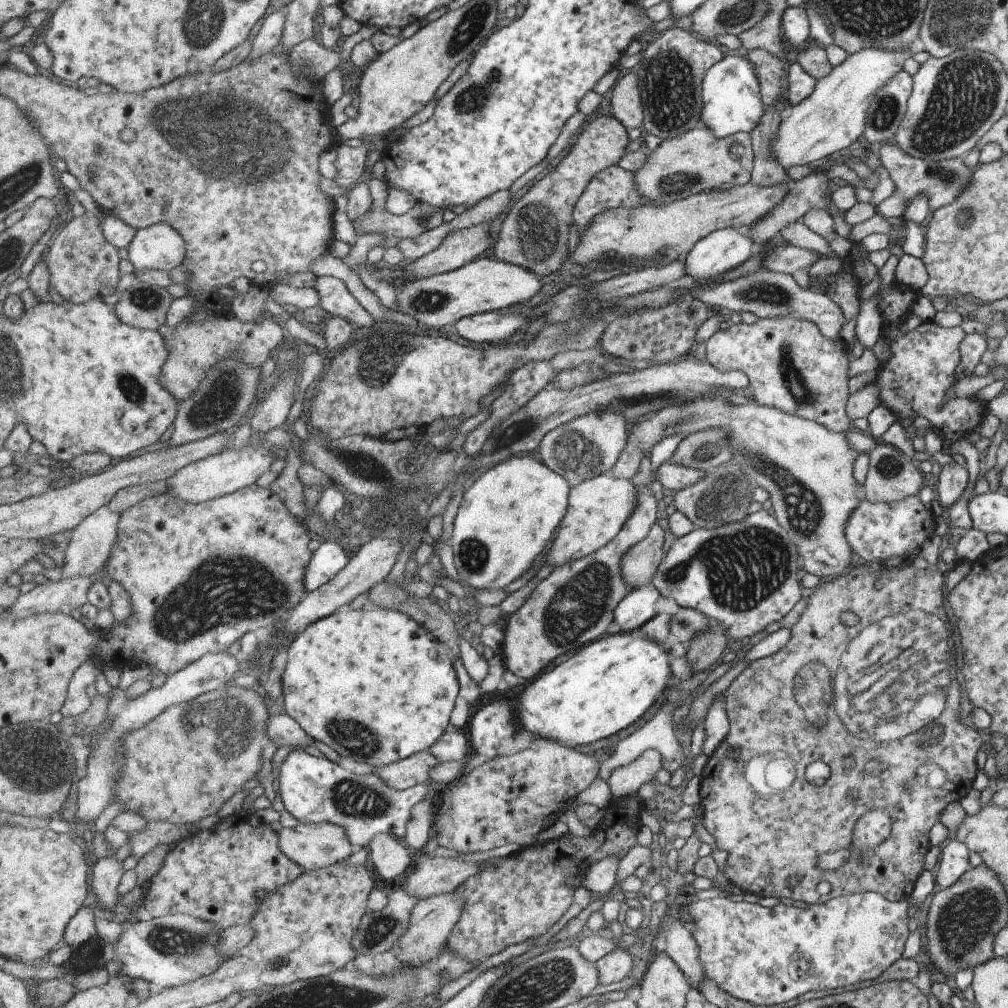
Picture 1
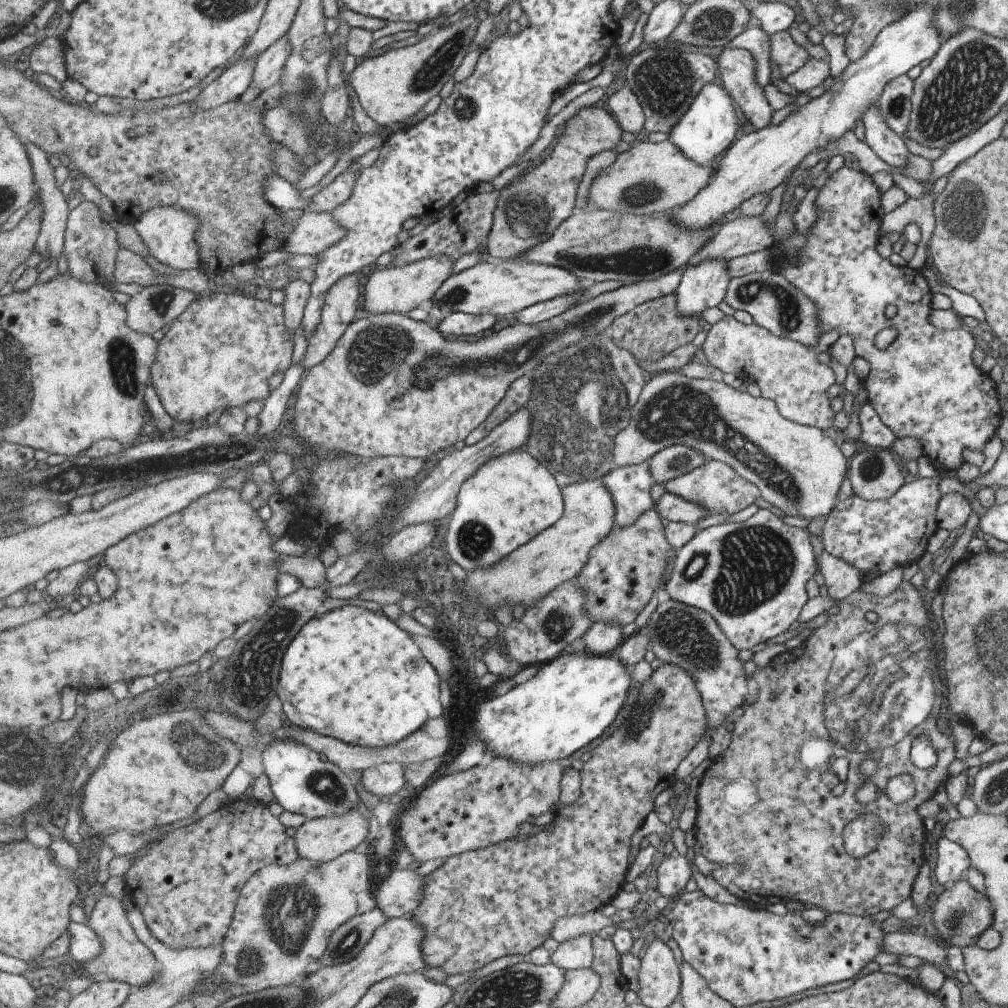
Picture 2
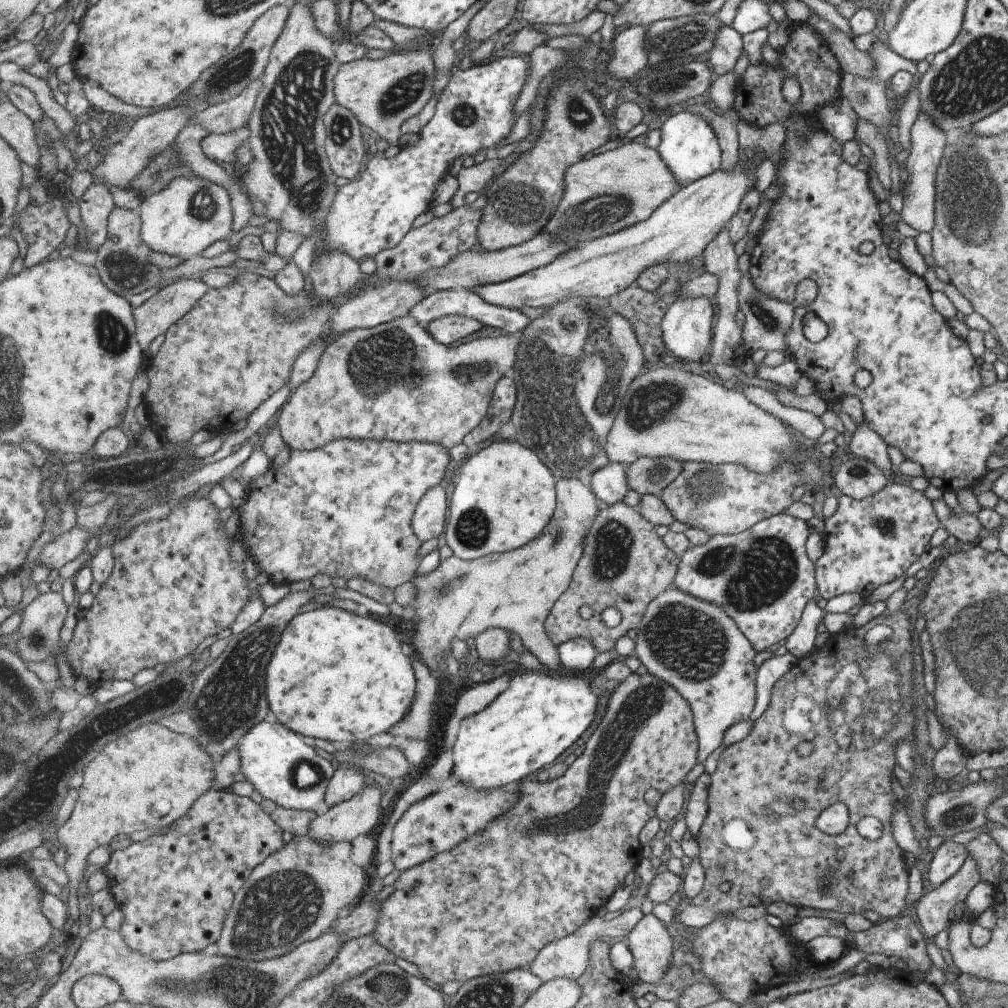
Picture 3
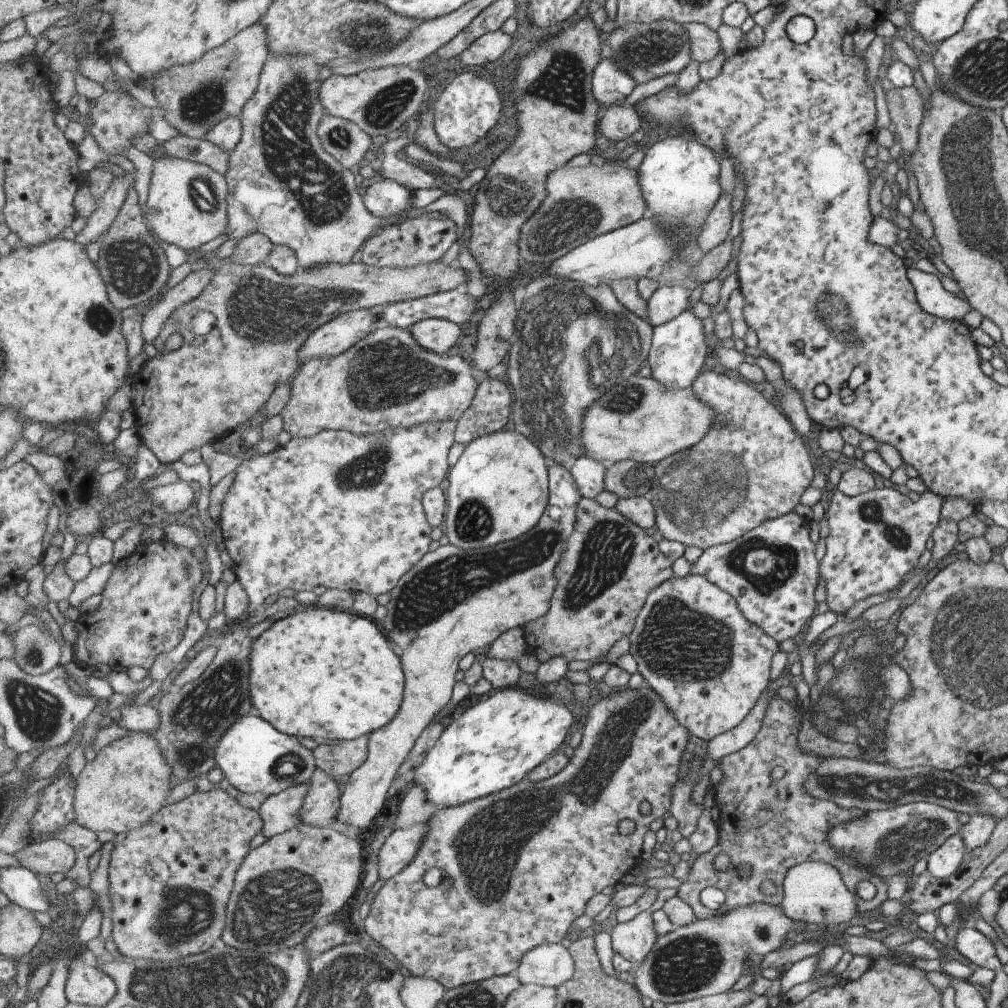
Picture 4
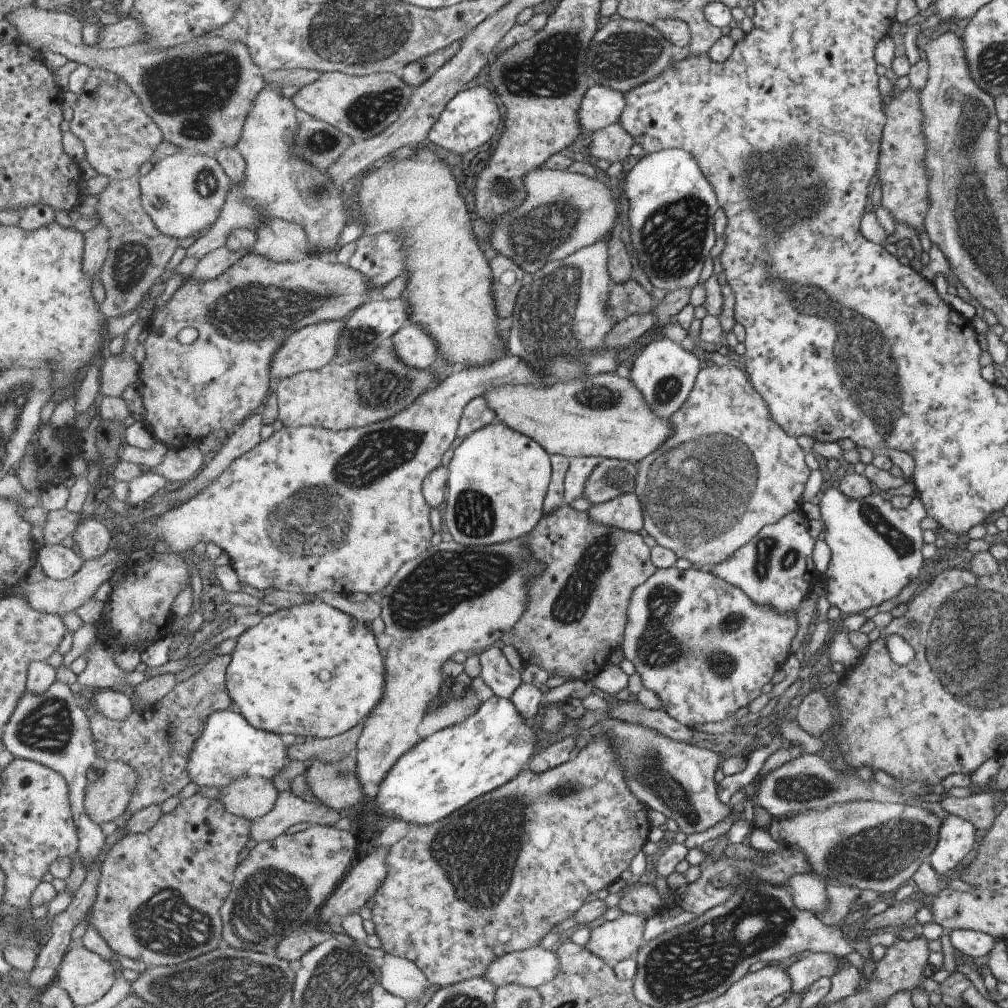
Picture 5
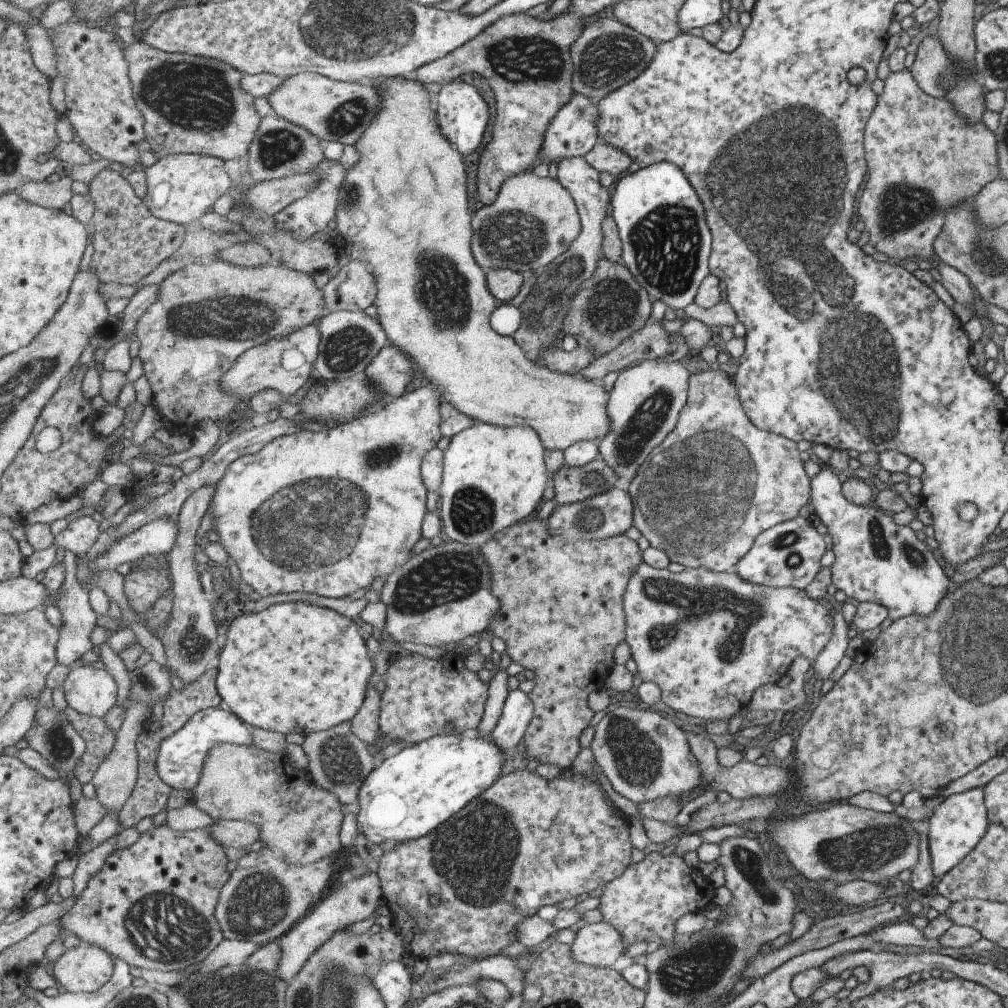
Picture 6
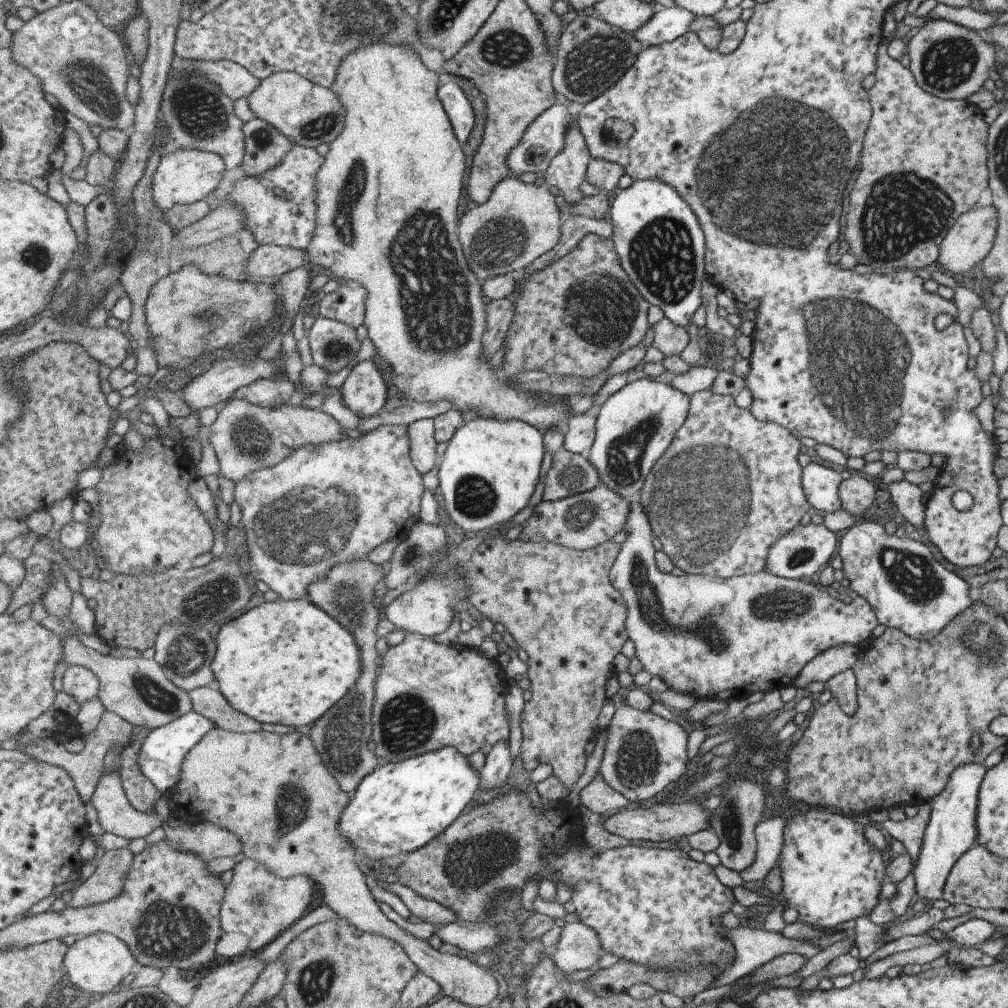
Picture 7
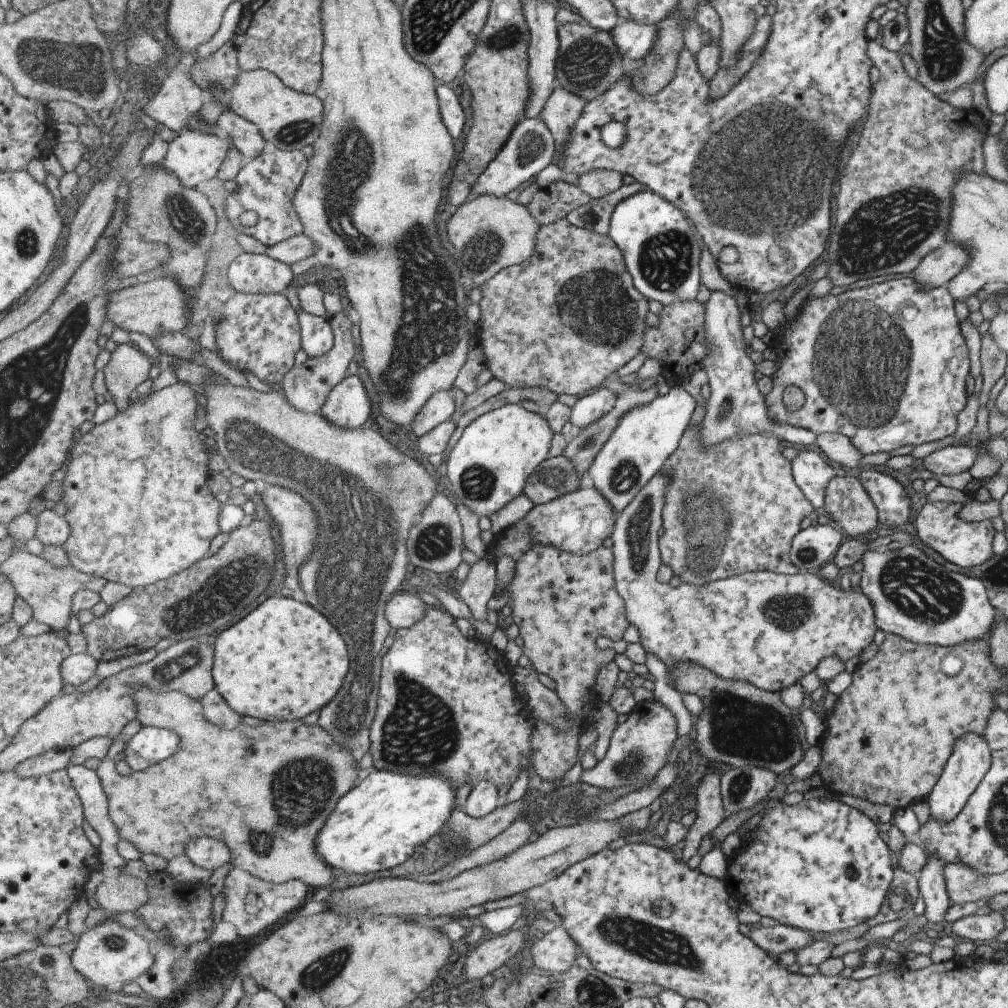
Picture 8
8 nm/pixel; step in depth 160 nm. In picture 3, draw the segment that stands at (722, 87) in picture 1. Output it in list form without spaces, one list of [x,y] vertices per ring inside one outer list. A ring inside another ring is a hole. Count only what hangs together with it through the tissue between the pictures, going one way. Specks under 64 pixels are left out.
[[[685,111],[666,116],[661,121],[659,134],[657,154],[681,186],[695,182],[720,169],[721,151],[718,140],[714,135],[714,129],[702,117]]]

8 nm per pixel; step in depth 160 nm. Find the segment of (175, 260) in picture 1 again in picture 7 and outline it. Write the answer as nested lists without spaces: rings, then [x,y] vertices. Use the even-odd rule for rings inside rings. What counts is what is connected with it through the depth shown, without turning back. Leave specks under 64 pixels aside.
[[[182,148],[161,156],[153,176],[151,187],[153,201],[165,213],[175,206],[183,206],[203,201],[223,180],[227,169],[224,157],[211,151]]]

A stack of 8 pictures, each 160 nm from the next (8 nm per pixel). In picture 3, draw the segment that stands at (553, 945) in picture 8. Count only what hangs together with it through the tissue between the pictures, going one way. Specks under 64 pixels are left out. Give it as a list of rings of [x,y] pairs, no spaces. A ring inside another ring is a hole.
[[[652,912],[644,914],[625,936],[622,945],[631,958],[631,968],[638,972],[638,979],[649,984],[659,983],[672,960],[673,942],[664,925]]]

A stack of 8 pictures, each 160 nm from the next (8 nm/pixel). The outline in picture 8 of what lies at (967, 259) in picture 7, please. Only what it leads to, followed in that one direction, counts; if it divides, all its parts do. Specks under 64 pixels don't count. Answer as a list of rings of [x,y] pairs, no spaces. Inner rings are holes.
[[[947,242],[945,246],[937,248],[935,252],[928,252],[921,258],[912,270],[912,279],[921,291],[945,287],[949,279],[952,279],[966,262],[967,254],[959,246]]]

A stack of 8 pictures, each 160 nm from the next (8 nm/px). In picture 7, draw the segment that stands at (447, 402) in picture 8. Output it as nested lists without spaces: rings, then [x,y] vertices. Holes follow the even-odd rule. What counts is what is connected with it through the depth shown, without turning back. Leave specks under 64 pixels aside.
[[[424,418],[412,422],[408,425],[408,435],[411,440],[412,459],[423,475],[441,460],[437,456],[435,418]]]

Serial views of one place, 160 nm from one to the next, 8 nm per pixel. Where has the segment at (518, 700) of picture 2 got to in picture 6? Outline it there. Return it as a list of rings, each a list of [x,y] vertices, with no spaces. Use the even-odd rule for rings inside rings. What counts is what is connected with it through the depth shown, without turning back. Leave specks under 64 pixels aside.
[[[478,730],[433,737],[399,750],[396,755],[379,763],[364,780],[359,791],[359,811],[355,816],[358,831],[369,842],[379,844],[385,849],[394,844],[408,843],[427,836],[436,831],[437,827],[444,826],[449,819],[463,811],[469,803],[483,795],[499,780],[505,764],[504,754],[492,736],[483,738],[478,734]]]

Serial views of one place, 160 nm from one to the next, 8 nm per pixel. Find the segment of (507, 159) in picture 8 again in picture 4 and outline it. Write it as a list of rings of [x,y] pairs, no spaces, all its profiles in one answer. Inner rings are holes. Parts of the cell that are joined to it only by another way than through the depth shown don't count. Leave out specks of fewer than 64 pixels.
[[[601,59],[597,68],[592,72],[592,95],[602,108],[608,109],[621,105],[636,85],[634,80],[621,72],[612,61]]]

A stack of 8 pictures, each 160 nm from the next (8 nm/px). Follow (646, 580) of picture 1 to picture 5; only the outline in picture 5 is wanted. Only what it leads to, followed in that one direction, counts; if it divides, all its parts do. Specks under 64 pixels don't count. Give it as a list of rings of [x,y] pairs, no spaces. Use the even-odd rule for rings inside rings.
[[[565,504],[551,515],[545,515],[530,532],[528,549],[532,558],[544,565],[544,571],[528,584],[528,592],[532,595],[528,596],[527,611],[502,640],[516,649],[522,660],[535,664],[550,676],[590,681],[605,666],[607,656],[624,640],[630,594],[657,569],[650,559],[649,548],[639,534],[598,525],[587,512],[573,510]]]

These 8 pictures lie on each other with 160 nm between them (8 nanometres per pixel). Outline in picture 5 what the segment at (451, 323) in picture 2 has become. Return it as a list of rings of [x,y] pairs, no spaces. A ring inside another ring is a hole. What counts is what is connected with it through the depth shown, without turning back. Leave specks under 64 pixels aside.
[[[418,325],[403,327],[391,338],[396,355],[411,368],[427,371],[437,358],[435,339]]]

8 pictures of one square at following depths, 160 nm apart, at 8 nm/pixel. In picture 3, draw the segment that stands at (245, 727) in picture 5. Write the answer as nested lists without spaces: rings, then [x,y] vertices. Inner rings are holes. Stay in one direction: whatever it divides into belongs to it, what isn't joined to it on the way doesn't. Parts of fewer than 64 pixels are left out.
[[[260,722],[247,734],[244,734],[237,746],[241,758],[241,773],[265,799],[276,802],[279,807],[302,811],[315,811],[323,815],[330,808],[327,802],[329,778],[337,770],[337,764],[332,758],[323,754],[317,748],[310,746],[307,738],[279,722]]]

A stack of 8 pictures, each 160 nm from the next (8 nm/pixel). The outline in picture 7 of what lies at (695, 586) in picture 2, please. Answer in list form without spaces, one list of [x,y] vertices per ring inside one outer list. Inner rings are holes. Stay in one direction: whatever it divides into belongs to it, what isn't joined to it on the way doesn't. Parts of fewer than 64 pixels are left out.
[[[799,524],[770,545],[766,565],[762,570],[788,579],[814,580],[817,572],[835,552],[835,544],[837,544],[835,533],[829,531],[824,525]]]

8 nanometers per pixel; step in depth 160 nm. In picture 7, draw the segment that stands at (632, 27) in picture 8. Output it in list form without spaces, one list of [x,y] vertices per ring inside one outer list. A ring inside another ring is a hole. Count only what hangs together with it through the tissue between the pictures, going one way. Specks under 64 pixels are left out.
[[[659,7],[644,25],[639,25],[632,32],[632,36],[640,42],[642,49],[668,43],[687,32],[687,25],[693,17],[694,14],[681,7]]]

